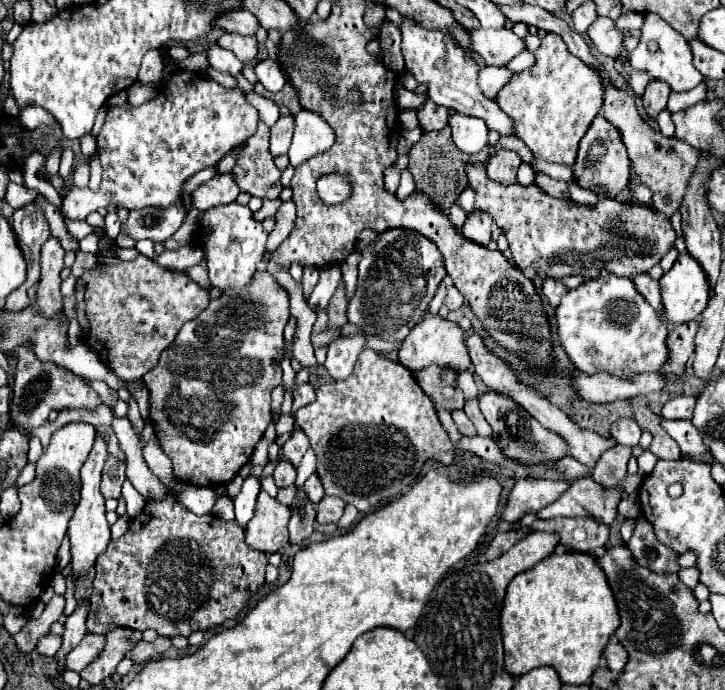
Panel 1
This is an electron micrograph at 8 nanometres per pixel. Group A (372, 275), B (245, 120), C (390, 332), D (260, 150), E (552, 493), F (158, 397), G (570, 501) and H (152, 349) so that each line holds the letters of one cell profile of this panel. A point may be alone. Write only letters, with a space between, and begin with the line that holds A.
A C
B
D
E
F
G
H

